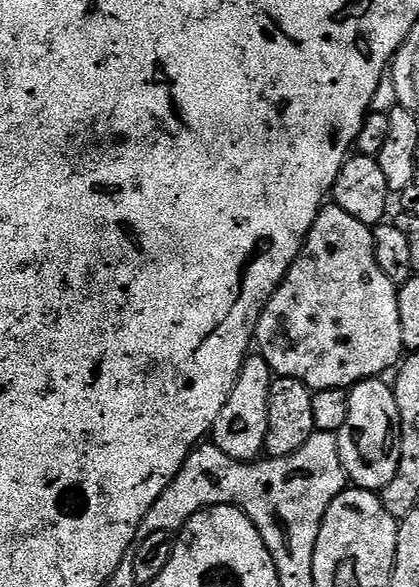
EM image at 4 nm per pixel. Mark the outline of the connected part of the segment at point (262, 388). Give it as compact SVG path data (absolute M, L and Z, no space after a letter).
M246 355L239 378L233 383L223 410L219 410L219 418L215 418L211 433L211 443L232 460L252 462L262 455L267 438L267 398L274 379L275 373L261 355Z

